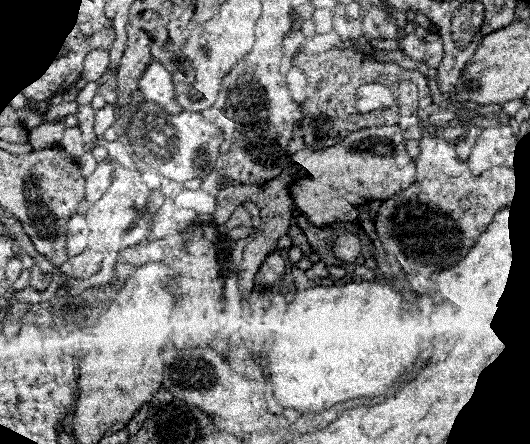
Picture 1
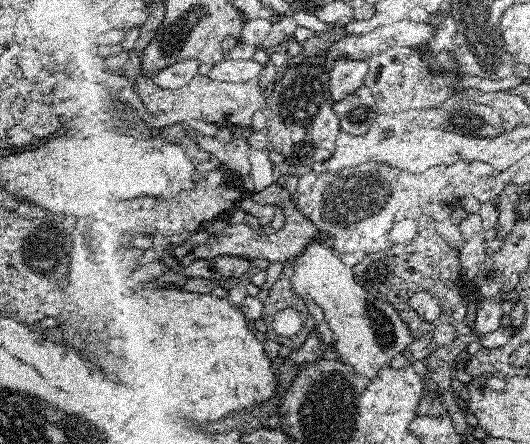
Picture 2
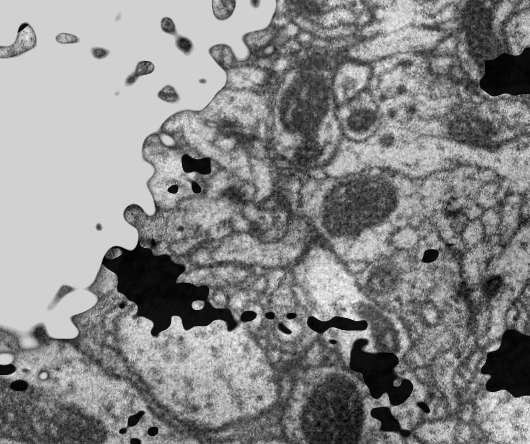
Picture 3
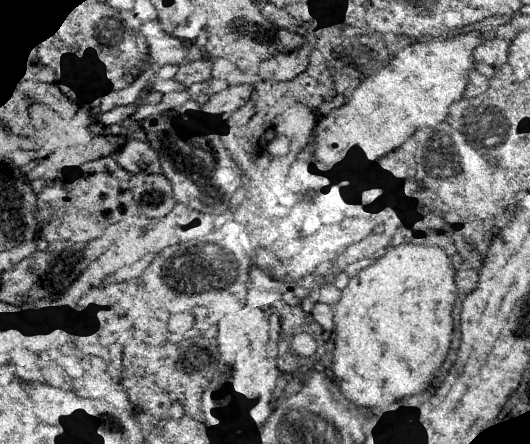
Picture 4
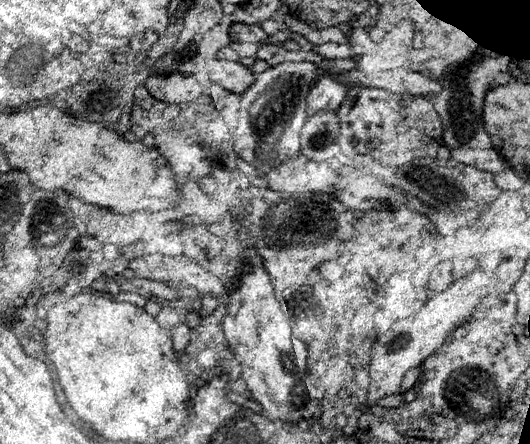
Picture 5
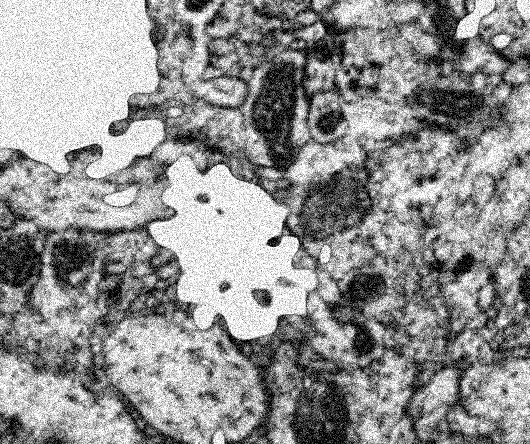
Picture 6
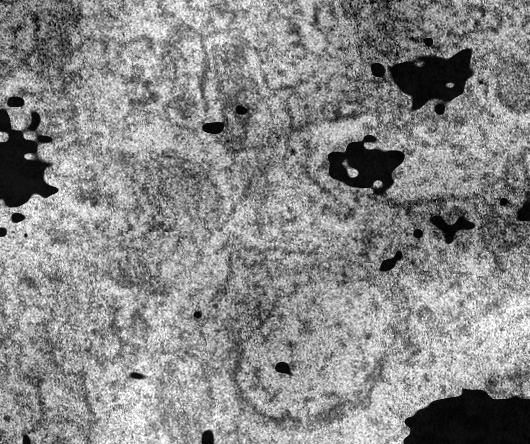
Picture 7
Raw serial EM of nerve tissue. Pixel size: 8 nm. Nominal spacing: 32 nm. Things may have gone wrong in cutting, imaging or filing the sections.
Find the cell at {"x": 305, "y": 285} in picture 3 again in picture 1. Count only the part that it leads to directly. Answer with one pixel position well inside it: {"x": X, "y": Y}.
{"x": 372, "y": 163}

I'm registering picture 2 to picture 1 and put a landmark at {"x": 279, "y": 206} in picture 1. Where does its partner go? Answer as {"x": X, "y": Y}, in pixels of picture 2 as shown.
{"x": 293, "y": 244}

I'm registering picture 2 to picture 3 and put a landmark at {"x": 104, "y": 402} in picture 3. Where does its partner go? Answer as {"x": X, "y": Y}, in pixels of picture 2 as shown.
{"x": 107, "y": 409}

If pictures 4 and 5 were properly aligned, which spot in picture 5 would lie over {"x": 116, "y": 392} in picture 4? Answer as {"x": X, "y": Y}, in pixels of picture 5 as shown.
{"x": 384, "y": 314}

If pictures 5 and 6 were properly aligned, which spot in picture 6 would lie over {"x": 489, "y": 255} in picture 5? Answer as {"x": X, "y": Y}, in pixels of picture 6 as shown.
{"x": 521, "y": 152}

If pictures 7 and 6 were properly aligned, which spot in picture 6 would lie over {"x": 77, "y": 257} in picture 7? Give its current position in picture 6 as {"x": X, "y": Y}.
{"x": 414, "y": 245}

